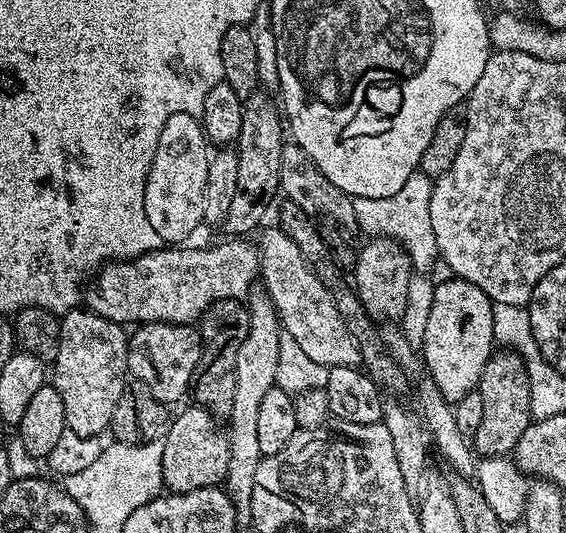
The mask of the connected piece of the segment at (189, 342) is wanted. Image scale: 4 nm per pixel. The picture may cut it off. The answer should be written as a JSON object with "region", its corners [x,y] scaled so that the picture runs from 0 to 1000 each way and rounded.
{"region":[[[263,602],[242,617],[247,619],[240,627],[235,623],[226,634],[226,700],[239,713],[251,717],[269,735],[272,749],[279,749],[284,756],[322,750],[334,735],[343,689],[350,689],[357,653],[352,623],[339,610],[302,610],[284,602]]]}

